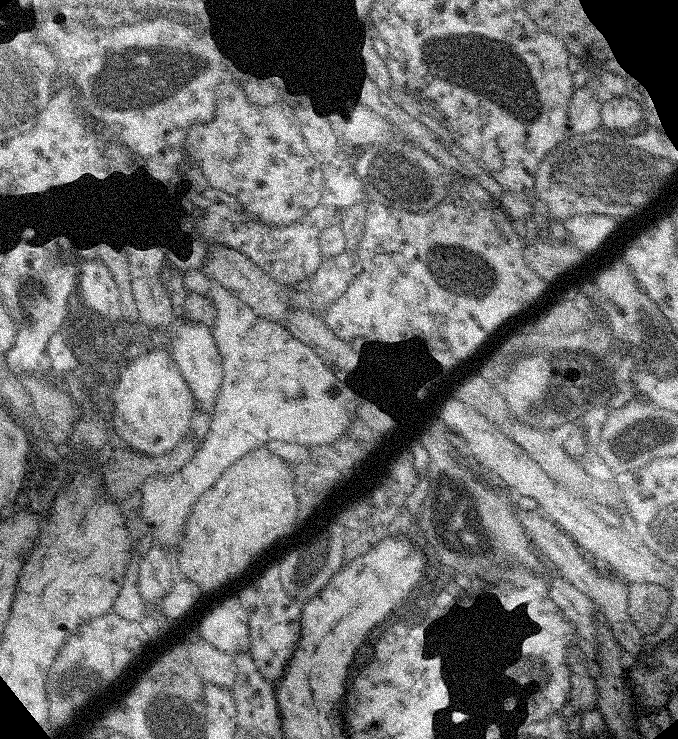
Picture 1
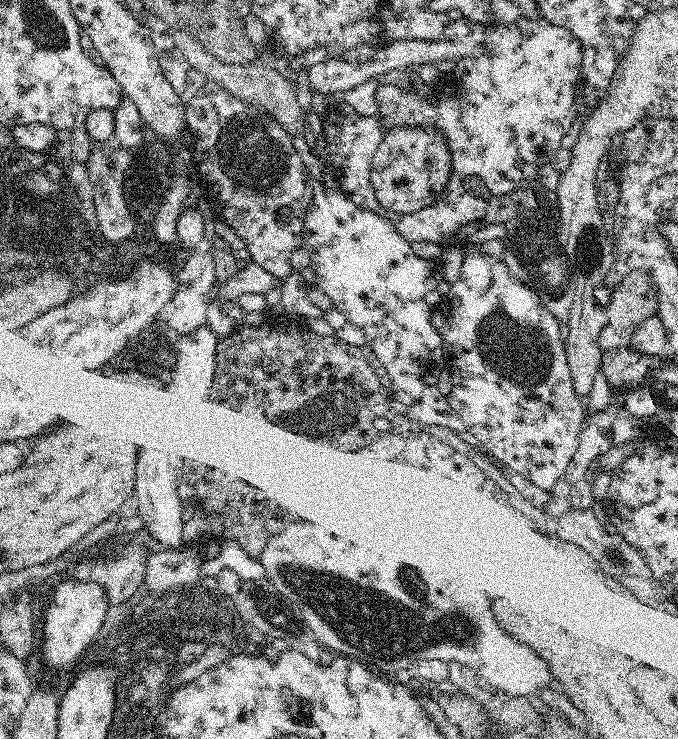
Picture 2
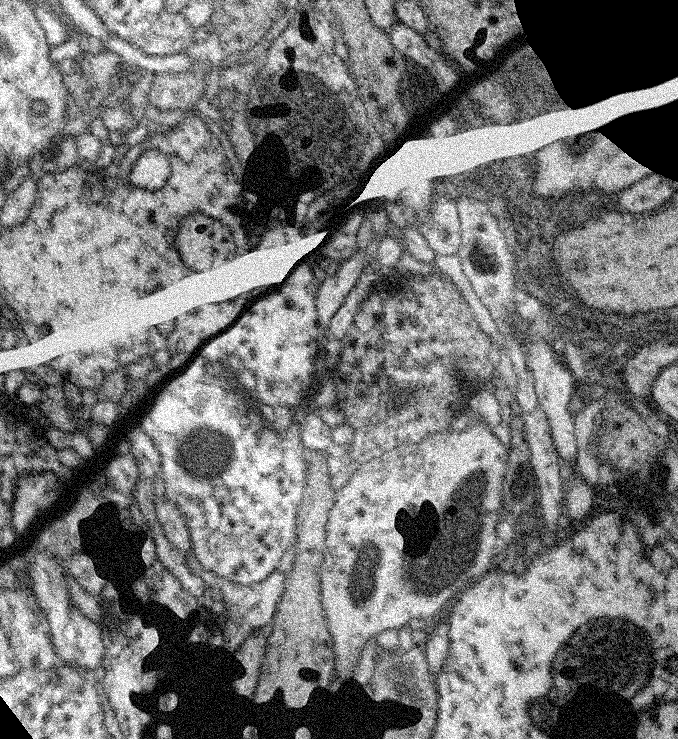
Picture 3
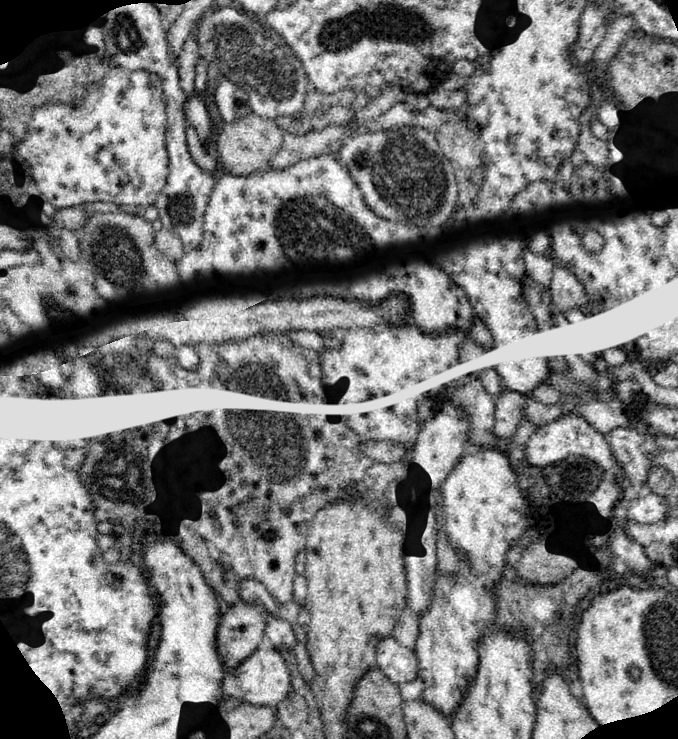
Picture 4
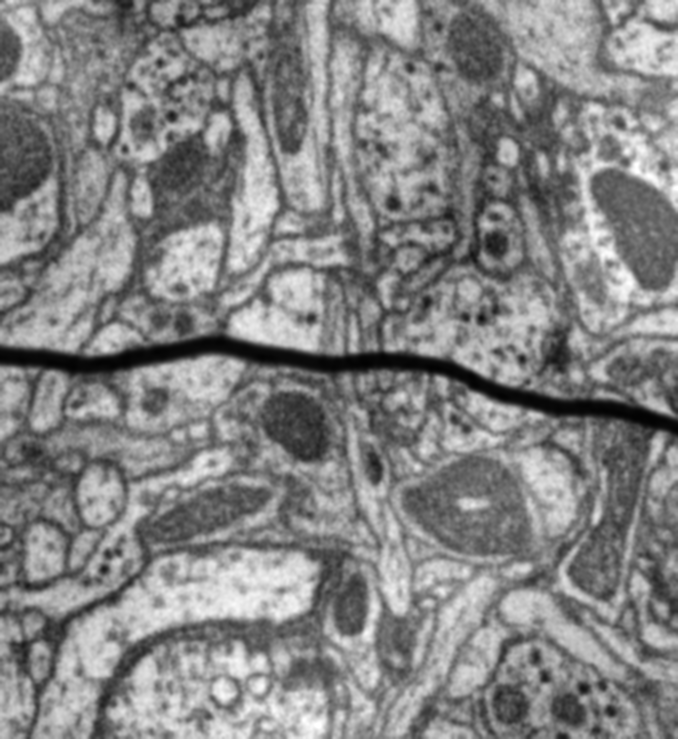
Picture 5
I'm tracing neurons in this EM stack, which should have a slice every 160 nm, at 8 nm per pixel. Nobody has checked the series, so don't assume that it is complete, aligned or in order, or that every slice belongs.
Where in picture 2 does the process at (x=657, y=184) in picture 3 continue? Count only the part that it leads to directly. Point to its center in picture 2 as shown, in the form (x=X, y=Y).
(x=1, y=459)

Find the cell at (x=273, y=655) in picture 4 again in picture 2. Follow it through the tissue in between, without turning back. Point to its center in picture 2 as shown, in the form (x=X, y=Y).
(x=77, y=615)

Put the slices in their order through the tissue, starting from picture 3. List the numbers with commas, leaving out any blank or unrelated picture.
3, 2, 4, 1, 5

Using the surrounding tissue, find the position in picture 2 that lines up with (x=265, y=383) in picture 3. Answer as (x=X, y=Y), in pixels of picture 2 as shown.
(x=423, y=321)

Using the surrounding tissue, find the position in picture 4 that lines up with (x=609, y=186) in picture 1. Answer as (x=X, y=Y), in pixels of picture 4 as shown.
(x=236, y=60)

